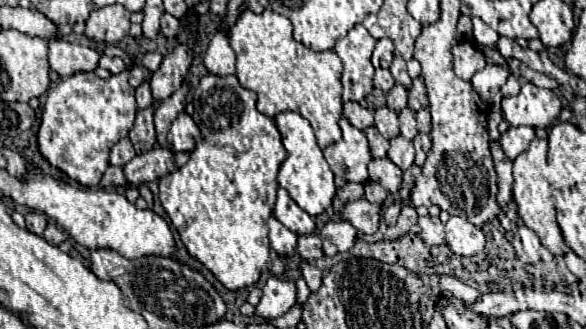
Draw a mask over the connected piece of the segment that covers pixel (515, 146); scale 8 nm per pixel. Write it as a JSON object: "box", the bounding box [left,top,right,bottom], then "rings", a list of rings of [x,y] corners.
{"box":[500,127,534,159],"rings":[[[510,127],[506,133],[500,137],[500,147],[508,159],[516,159],[520,153],[524,153],[534,139],[534,129],[532,127]]]}

